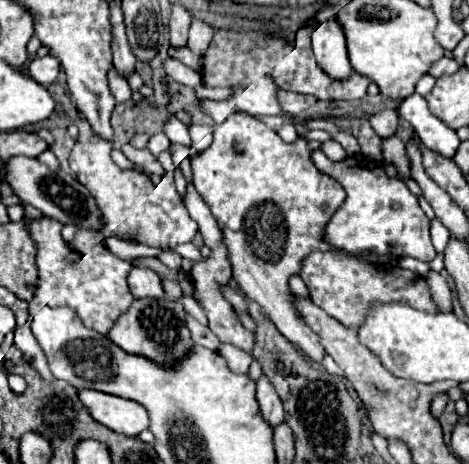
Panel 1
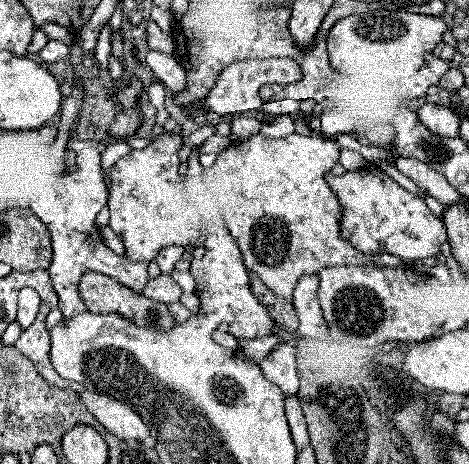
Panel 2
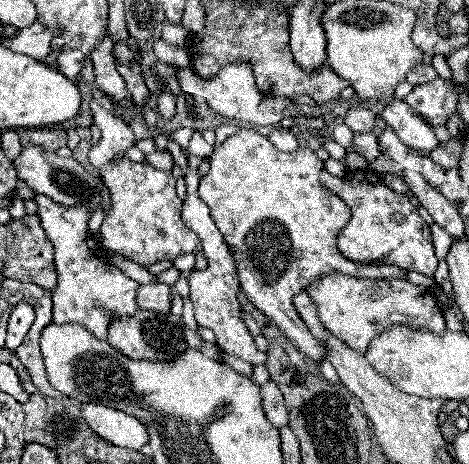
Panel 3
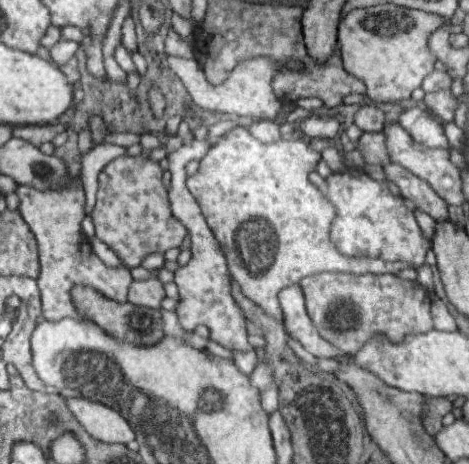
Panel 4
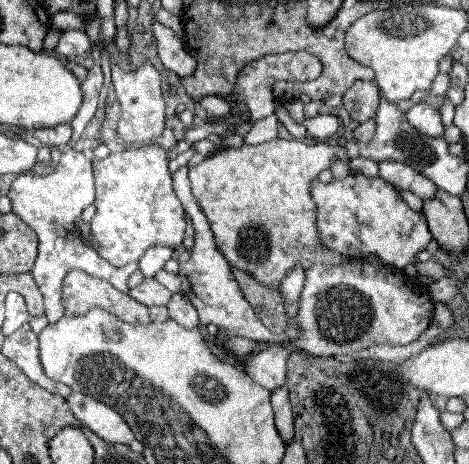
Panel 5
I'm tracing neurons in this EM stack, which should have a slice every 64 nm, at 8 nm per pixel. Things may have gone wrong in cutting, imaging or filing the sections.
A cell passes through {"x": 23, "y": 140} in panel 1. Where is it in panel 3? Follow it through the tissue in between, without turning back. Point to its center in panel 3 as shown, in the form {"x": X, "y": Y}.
{"x": 51, "y": 140}

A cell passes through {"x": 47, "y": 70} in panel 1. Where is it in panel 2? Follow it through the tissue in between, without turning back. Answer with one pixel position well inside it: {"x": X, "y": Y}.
{"x": 56, "y": 50}

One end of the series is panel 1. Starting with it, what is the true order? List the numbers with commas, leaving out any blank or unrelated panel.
1, 3, 4, 2, 5

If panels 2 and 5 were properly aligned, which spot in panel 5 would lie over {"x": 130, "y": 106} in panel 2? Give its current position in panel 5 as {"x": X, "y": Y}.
{"x": 145, "y": 102}

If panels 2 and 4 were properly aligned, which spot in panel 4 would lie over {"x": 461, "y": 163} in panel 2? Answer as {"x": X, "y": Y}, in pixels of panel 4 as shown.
{"x": 446, "y": 167}

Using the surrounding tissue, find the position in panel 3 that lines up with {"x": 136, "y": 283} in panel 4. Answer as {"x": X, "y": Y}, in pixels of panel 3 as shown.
{"x": 149, "y": 288}

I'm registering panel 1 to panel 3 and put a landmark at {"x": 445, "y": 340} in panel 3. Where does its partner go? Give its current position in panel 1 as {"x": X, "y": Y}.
{"x": 441, "y": 326}

